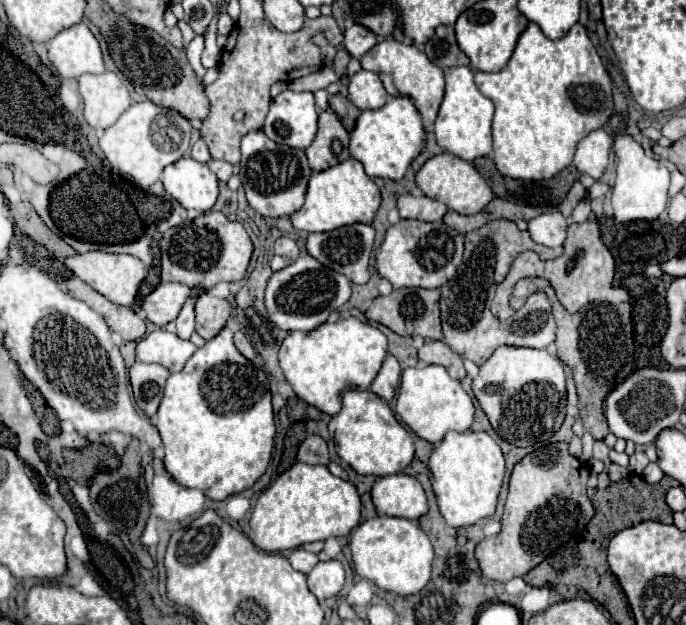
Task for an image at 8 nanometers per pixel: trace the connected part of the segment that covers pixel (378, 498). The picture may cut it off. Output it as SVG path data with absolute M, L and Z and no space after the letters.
M391 474L377 478L371 488L377 514L415 520L427 512L427 498L417 478L409 474Z

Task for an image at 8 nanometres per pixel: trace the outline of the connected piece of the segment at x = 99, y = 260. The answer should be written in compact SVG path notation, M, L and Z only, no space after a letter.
M93 250L93 252L77 252L69 258L65 258L65 266L69 270L73 270L75 276L79 276L83 282L87 282L93 290L97 290L99 294L103 294L105 298L109 298L115 304L121 306L131 306L135 300L135 294L139 290L139 284L143 282L147 268L143 266L143 262L131 254L109 254L109 252L101 252L101 250Z

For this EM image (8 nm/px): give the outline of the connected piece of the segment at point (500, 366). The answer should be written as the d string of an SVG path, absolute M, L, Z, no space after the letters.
M501 346L479 368L471 388L495 432L513 446L531 446L547 440L563 424L567 402L563 362L547 350Z

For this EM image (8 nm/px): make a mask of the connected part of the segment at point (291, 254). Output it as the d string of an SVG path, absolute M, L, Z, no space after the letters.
M283 236L283 238L279 238L279 240L275 242L273 252L279 254L279 256L285 256L285 258L289 258L289 260L295 260L295 258L299 256L299 246L297 246L297 242L295 242L293 238Z

